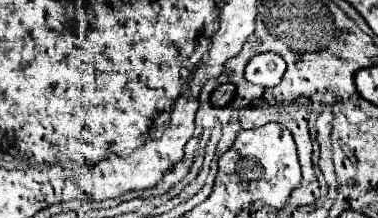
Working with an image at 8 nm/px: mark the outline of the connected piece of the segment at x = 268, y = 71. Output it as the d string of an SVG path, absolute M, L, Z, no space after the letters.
M260 53L254 55L246 69L244 69L244 77L246 81L260 85L260 87L276 87L282 81L282 75L286 71L286 61L278 55L278 53Z

